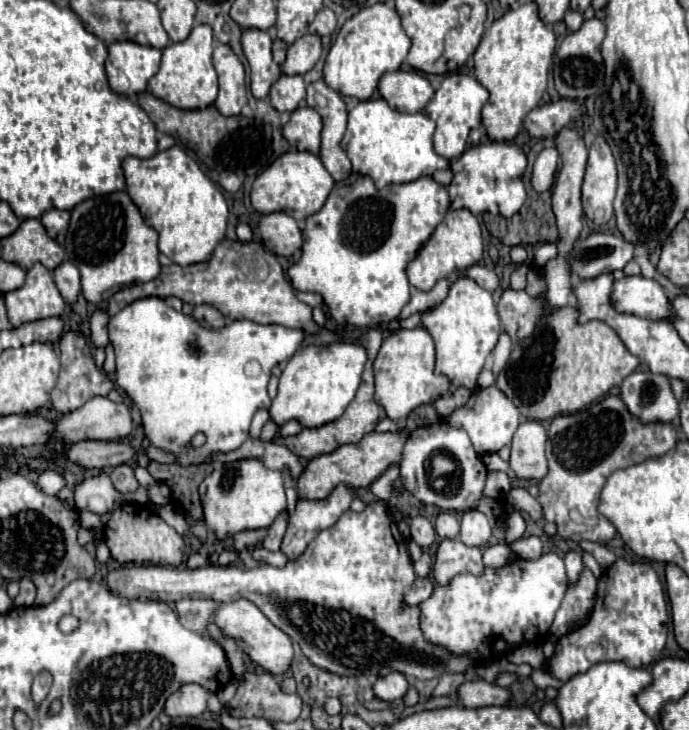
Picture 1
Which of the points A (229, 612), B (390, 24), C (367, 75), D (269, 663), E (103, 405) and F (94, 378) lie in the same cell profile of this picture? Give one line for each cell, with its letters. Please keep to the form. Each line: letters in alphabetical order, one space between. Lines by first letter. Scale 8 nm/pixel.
A D
B C
E
F

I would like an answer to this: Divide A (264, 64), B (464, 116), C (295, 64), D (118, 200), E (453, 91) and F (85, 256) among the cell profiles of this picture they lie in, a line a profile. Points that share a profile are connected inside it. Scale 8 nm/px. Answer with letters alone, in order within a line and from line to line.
A
B E
C
D F

